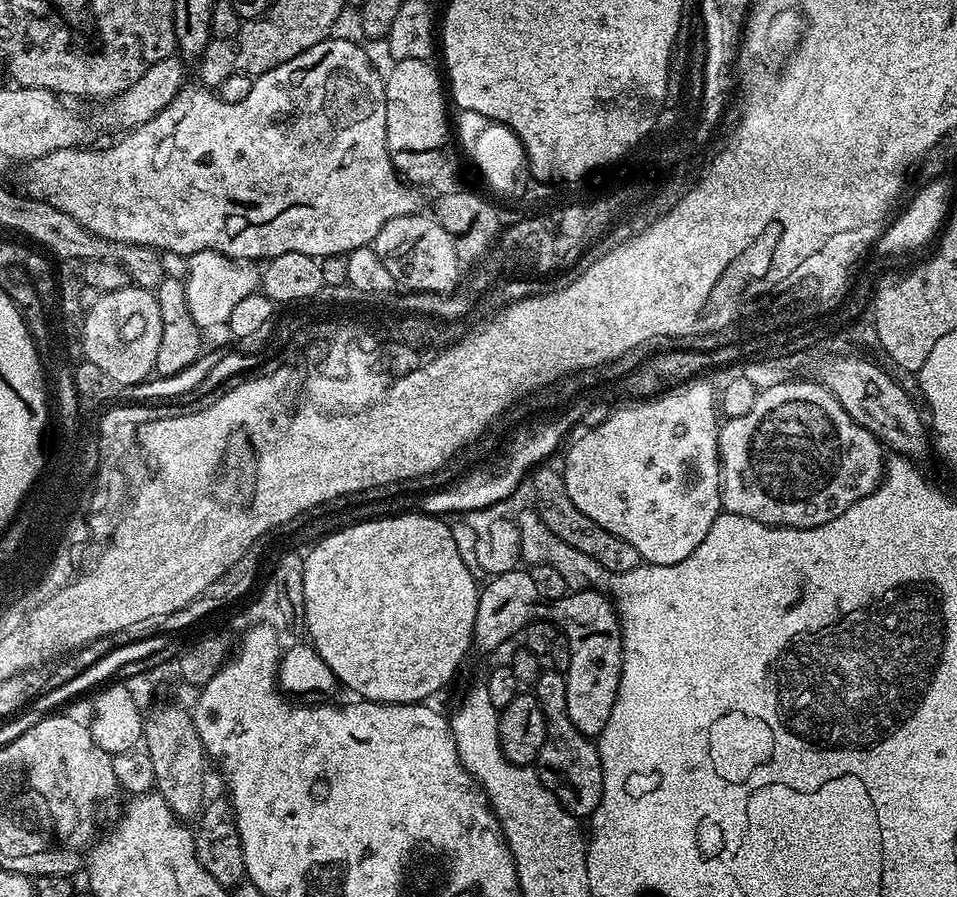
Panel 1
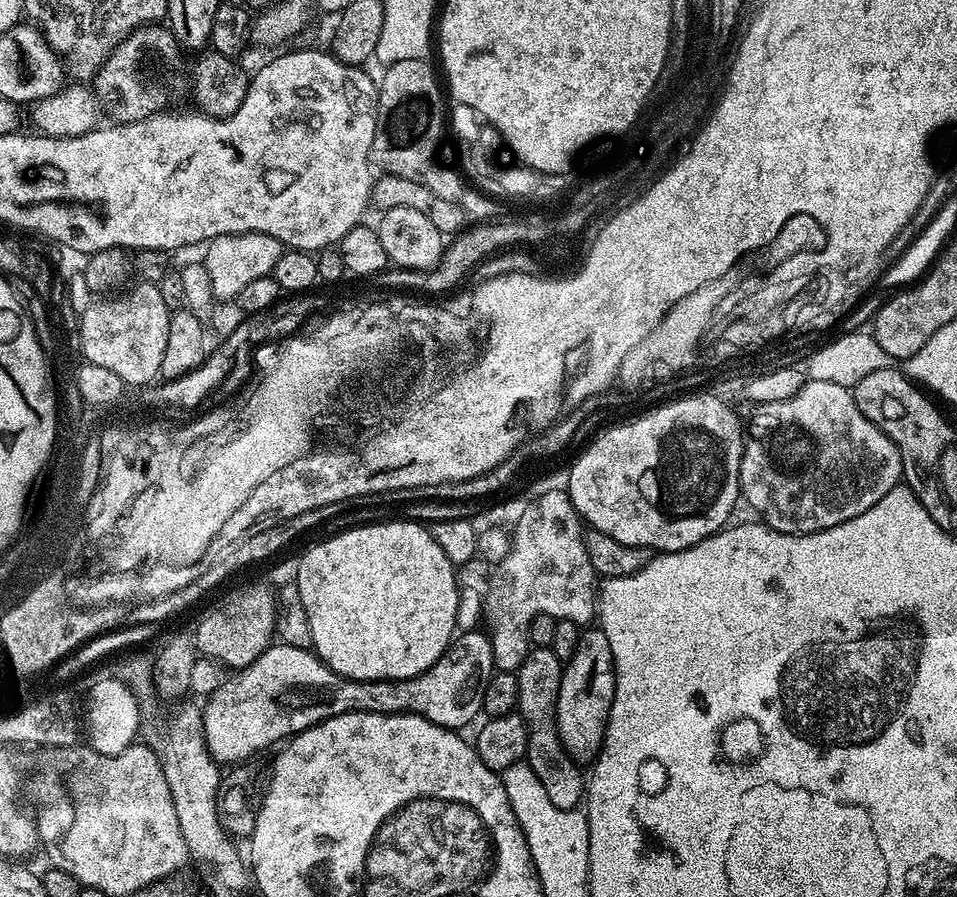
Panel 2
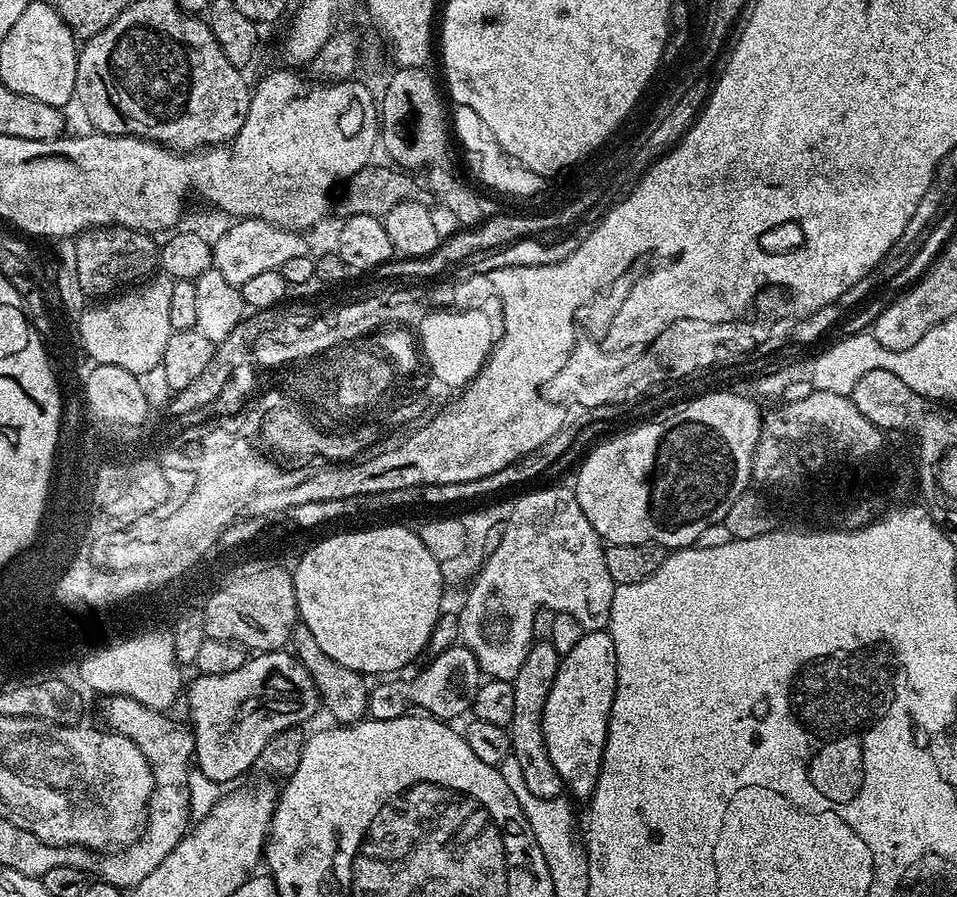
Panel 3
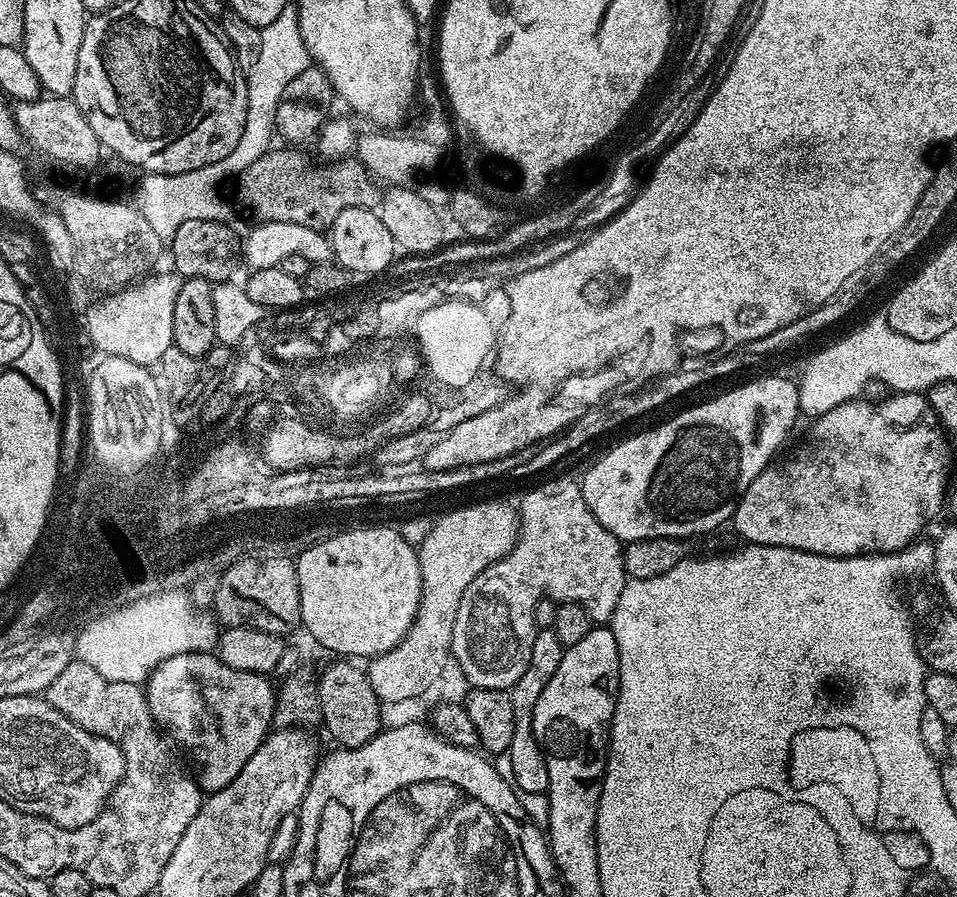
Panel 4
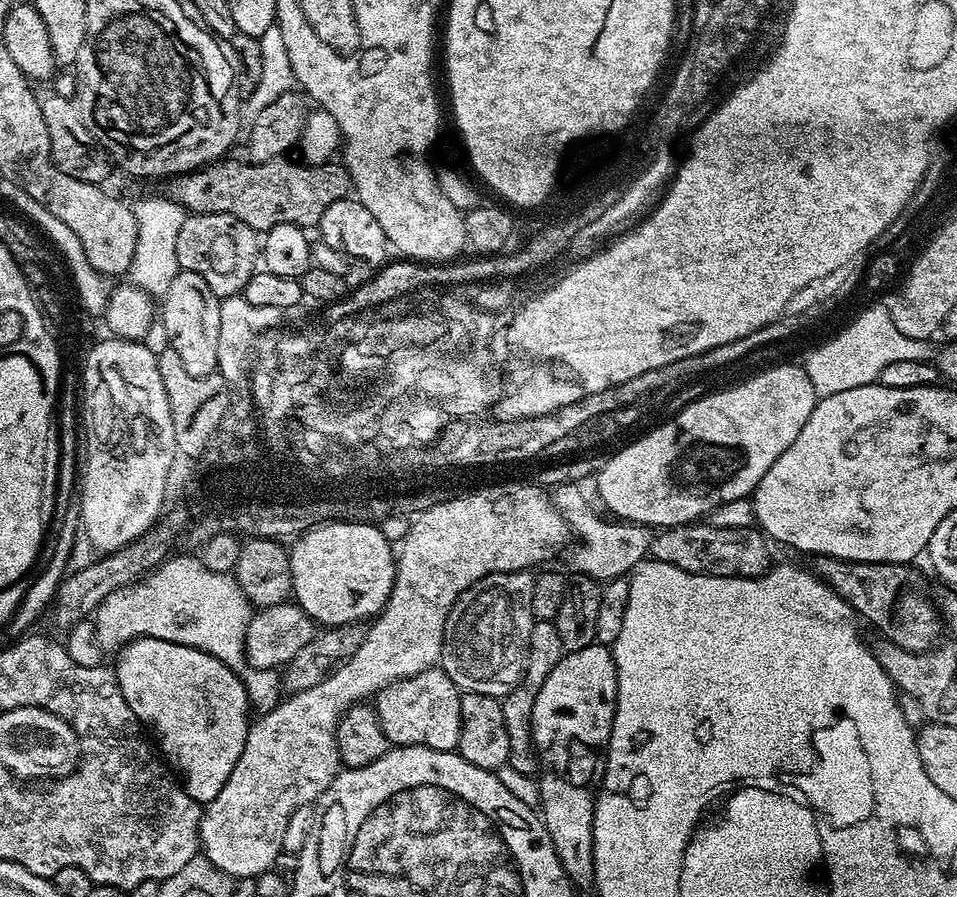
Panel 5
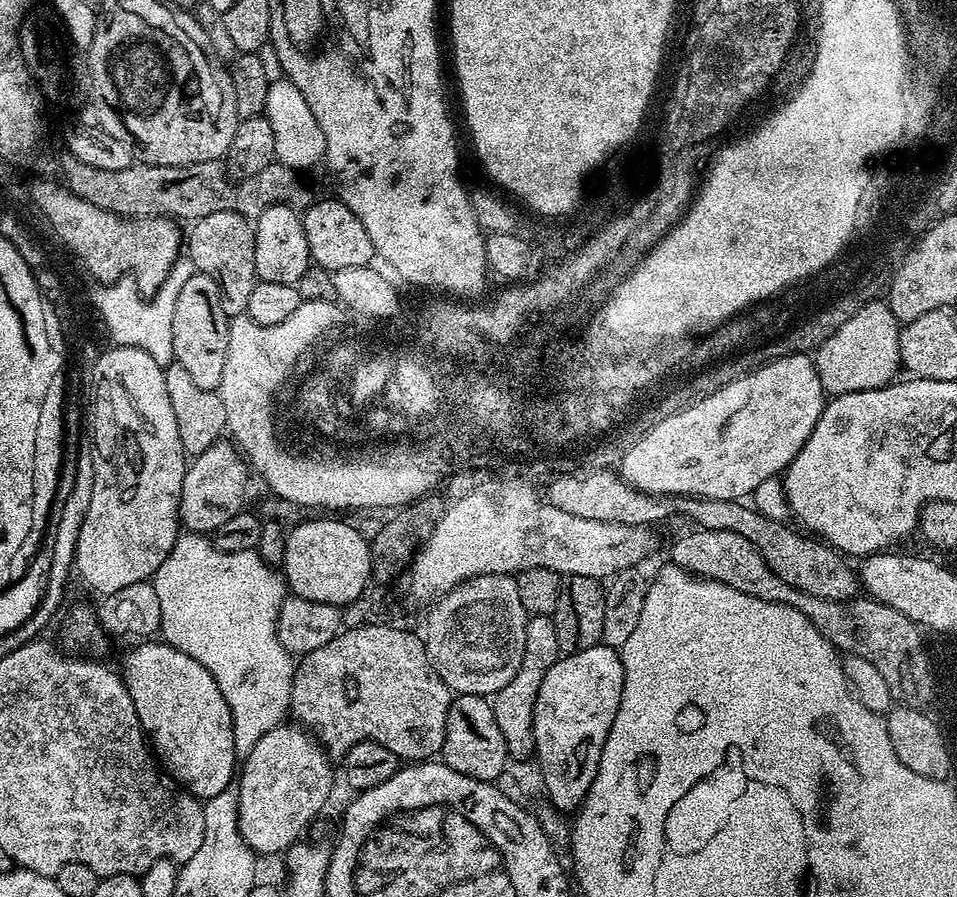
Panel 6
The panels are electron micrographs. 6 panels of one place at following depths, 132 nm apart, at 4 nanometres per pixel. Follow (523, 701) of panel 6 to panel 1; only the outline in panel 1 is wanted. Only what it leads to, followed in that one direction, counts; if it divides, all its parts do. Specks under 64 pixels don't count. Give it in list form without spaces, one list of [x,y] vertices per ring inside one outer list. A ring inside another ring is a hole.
[[[544,670],[534,681],[534,695],[544,715],[544,741],[536,756],[536,776],[550,790],[554,798],[571,816],[591,817],[598,806],[602,792],[602,764],[600,751],[589,737],[580,733],[570,722],[566,710],[565,673],[560,670]]]

